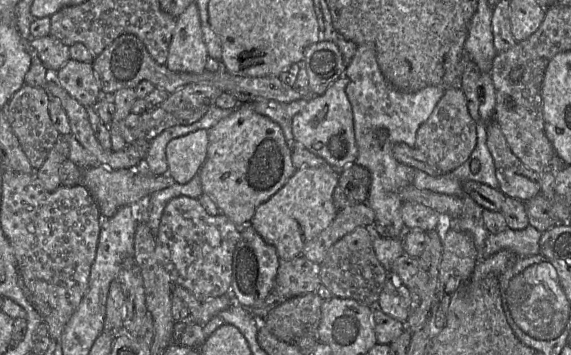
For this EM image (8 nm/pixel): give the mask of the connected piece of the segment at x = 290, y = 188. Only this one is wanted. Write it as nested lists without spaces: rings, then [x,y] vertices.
[[[305,167],[295,171],[288,182],[270,199],[257,207],[250,226],[273,245],[281,261],[300,256],[304,246],[326,229],[335,219],[338,209],[333,200],[340,170]]]

